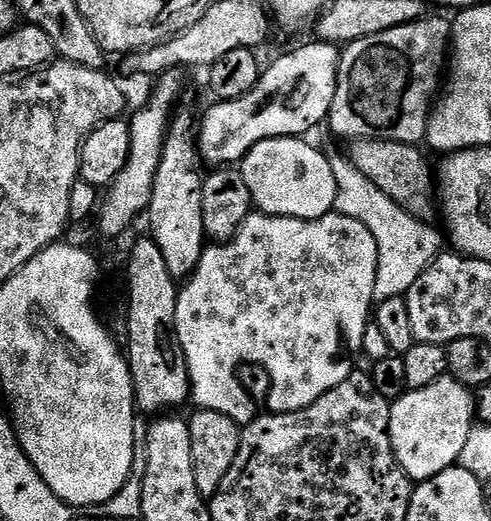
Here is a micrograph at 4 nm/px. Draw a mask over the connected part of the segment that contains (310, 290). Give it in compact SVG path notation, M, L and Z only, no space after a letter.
M334 210L329 212L323 218L318 220L300 220L299 218L287 218L286 216L268 216L265 212L252 211L249 217L243 222L243 226L239 226L237 233L224 242L213 242L205 249L205 253L199 258L199 266L193 271L193 275L180 285L177 293L177 305L175 306L175 330L179 338L179 346L185 355L187 362L187 370L189 371L189 391L191 393L192 403L203 412L218 412L219 414L227 414L227 418L231 418L235 423L242 426L250 424L252 420L257 419L259 409L257 404L266 404L264 407L270 412L294 412L295 410L303 410L307 406L311 406L311 402L315 402L319 398L323 398L323 394L327 394L327 390L335 390L335 386L339 386L339 382L343 382L352 372L355 371L353 364L357 360L357 356L362 355L361 347L363 346L363 334L367 330L367 326L371 322L371 313L375 308L373 295L375 294L375 274L379 270L379 250L375 246L375 238L371 238L371 230L367 230L367 226L363 226L363 222L359 222L355 218L347 218L340 212Z

